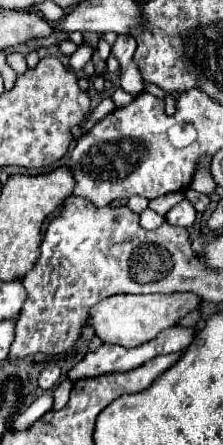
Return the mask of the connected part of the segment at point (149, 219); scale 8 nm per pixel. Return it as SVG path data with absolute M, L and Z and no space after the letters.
M146 209L146 211L140 213L140 225L142 225L144 229L148 229L148 231L158 229L162 223L164 223L164 217L158 215L158 213L154 213L152 209Z

